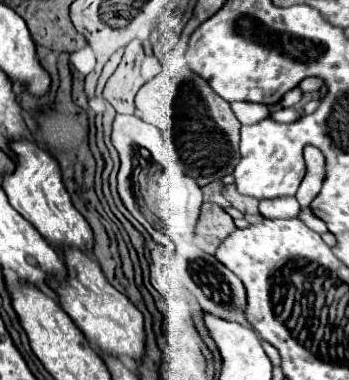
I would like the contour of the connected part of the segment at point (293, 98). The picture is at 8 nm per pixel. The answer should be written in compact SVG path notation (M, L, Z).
M295 87L295 89L287 91L279 103L281 103L281 107L293 107L293 105L297 105L301 101L301 95L303 95L303 91L299 87Z

